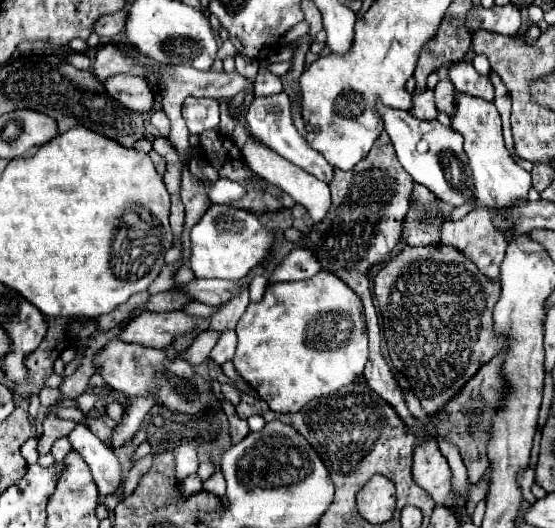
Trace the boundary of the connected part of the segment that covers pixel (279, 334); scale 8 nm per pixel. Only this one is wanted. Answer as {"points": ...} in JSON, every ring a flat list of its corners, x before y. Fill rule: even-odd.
{"points":[[319,272,309,280,269,284,263,300,247,306,235,330,239,338,233,358,235,370,239,370,273,412,297,412,309,400,327,396,351,384,359,374,363,374,369,358,363,304,343,280,329,272]]}

